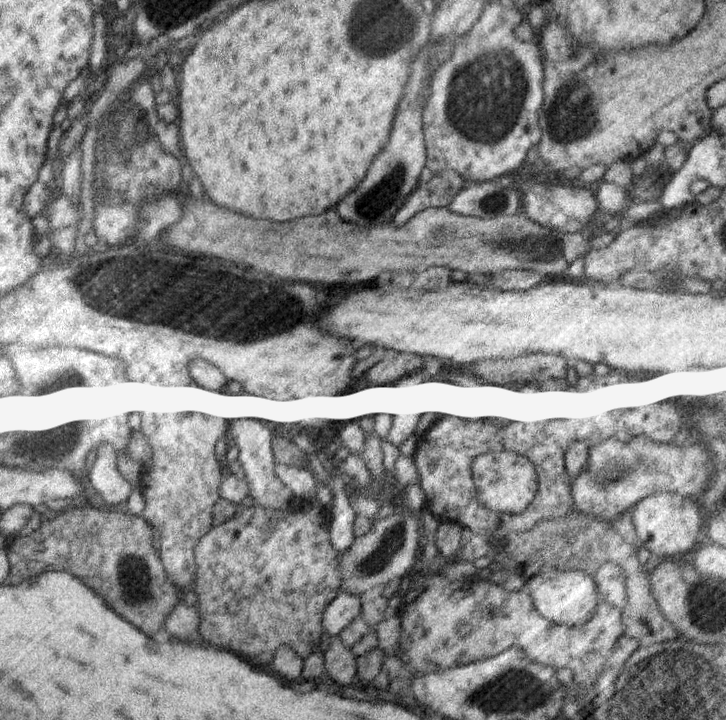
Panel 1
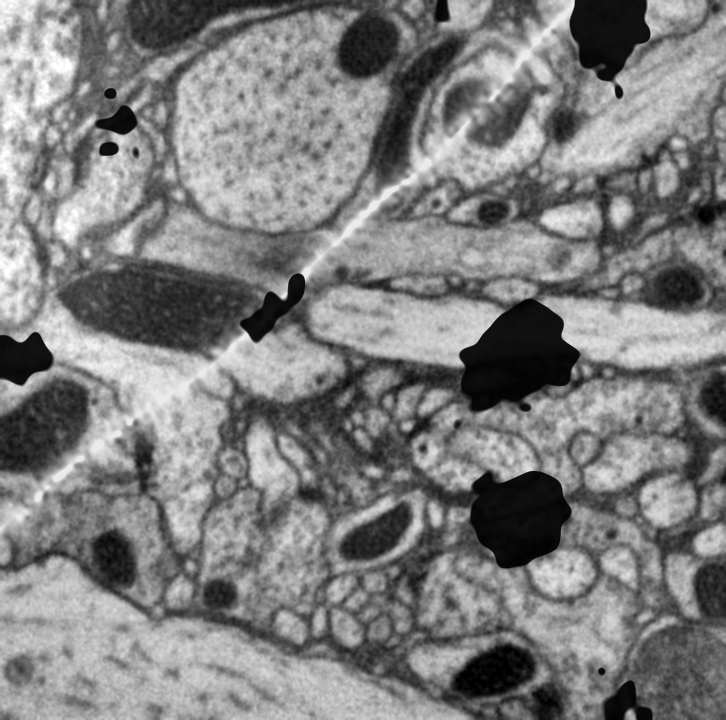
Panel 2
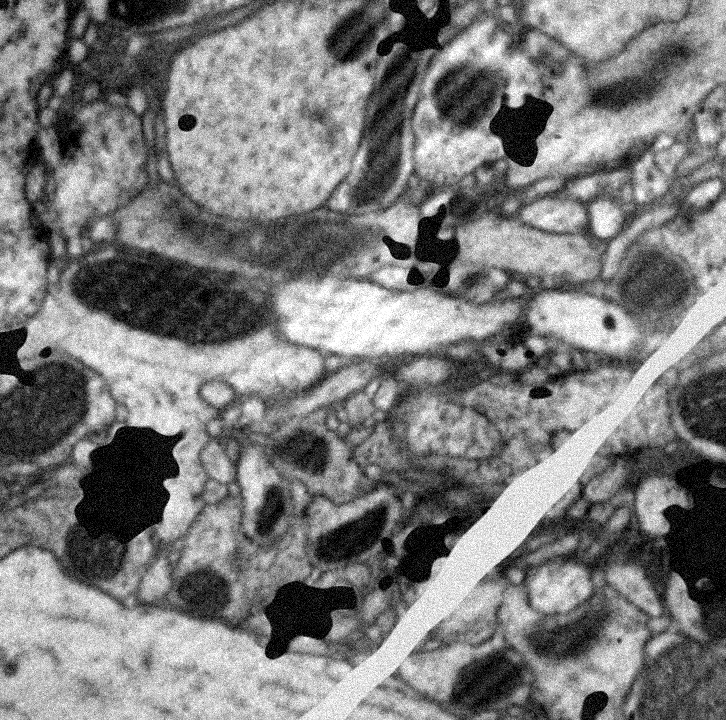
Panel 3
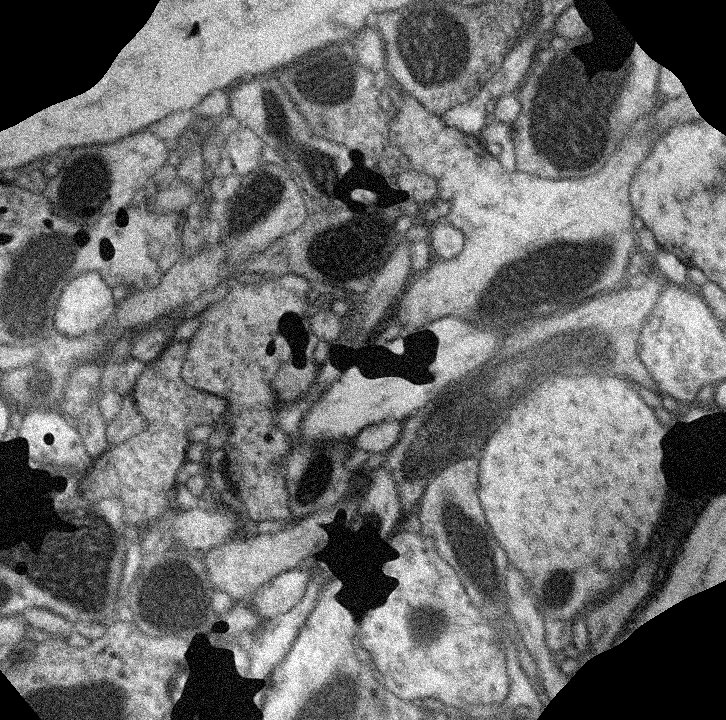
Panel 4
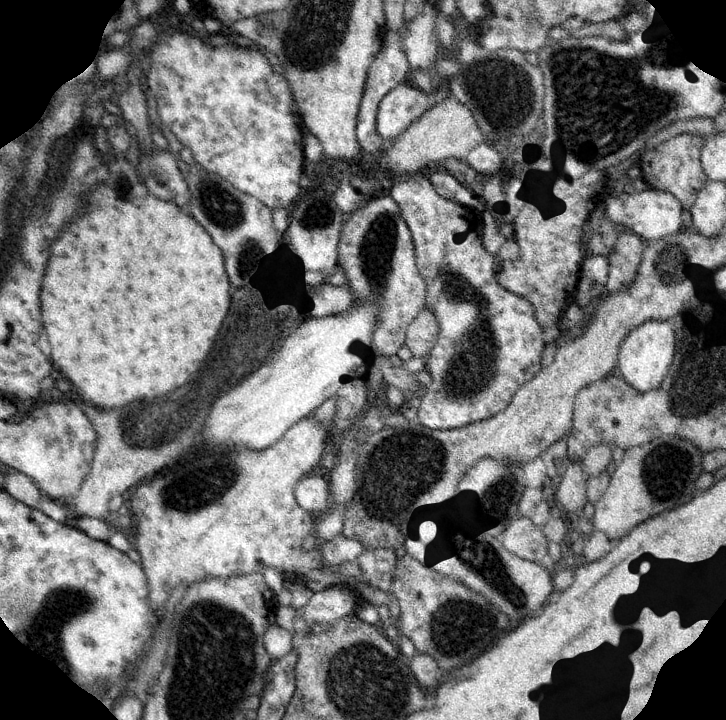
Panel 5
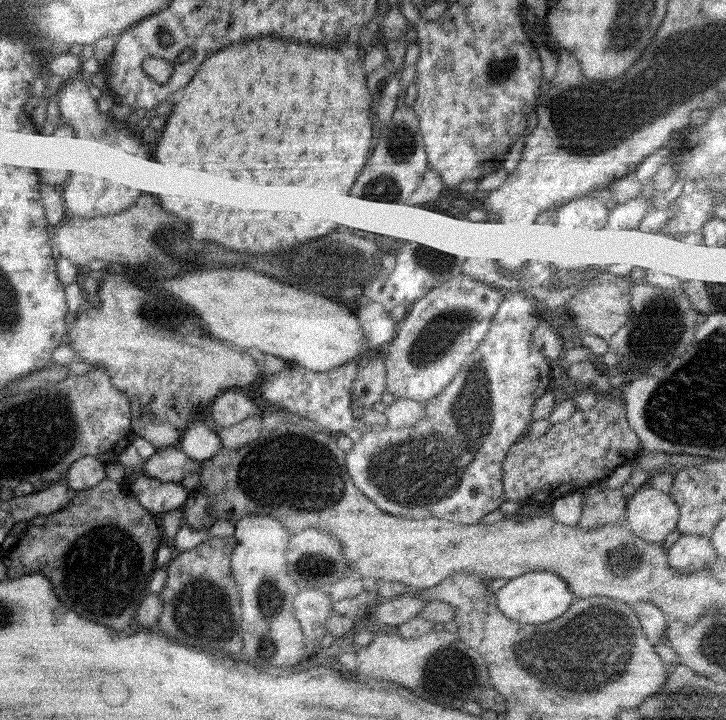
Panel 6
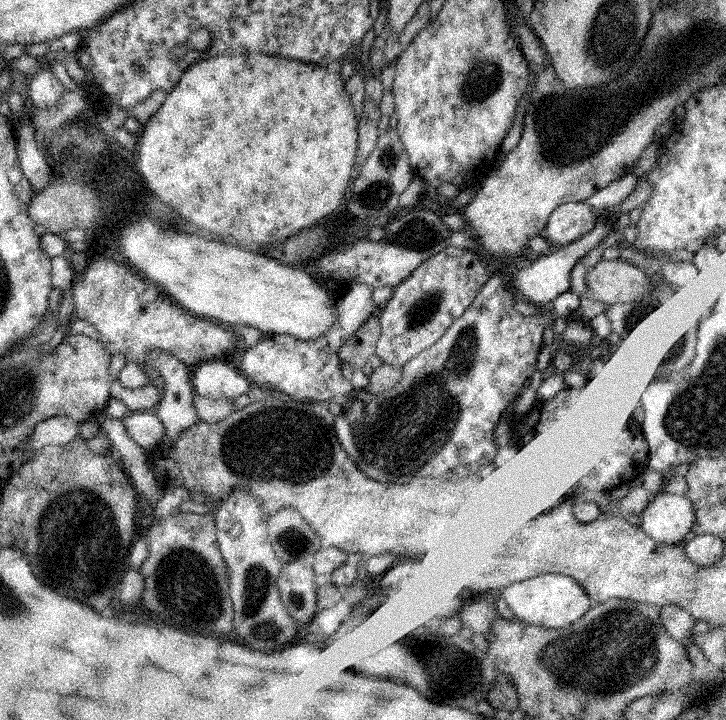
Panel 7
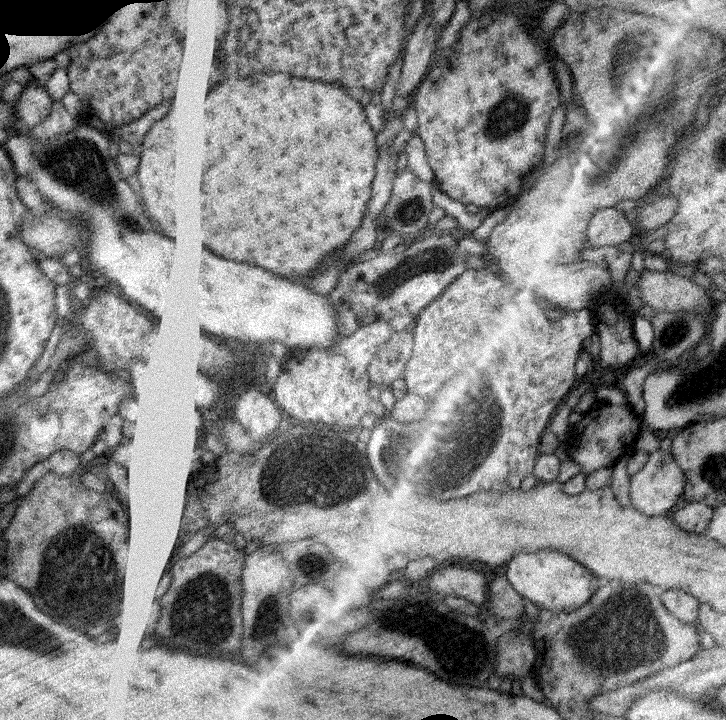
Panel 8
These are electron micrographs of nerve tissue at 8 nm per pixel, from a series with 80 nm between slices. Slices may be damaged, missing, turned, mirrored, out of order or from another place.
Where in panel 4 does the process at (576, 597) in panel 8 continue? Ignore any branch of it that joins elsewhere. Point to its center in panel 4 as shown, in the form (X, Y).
(85, 303)

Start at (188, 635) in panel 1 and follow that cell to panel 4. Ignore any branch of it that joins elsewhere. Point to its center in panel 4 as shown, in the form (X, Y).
(369, 49)

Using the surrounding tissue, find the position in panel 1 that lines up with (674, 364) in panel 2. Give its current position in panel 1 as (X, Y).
(667, 358)

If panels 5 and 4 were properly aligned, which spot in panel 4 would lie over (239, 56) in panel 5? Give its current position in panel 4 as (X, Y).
(415, 684)

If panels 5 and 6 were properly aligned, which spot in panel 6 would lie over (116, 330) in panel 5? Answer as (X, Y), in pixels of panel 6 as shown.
(238, 133)

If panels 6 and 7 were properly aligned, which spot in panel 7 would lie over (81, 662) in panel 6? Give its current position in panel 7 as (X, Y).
(67, 641)

